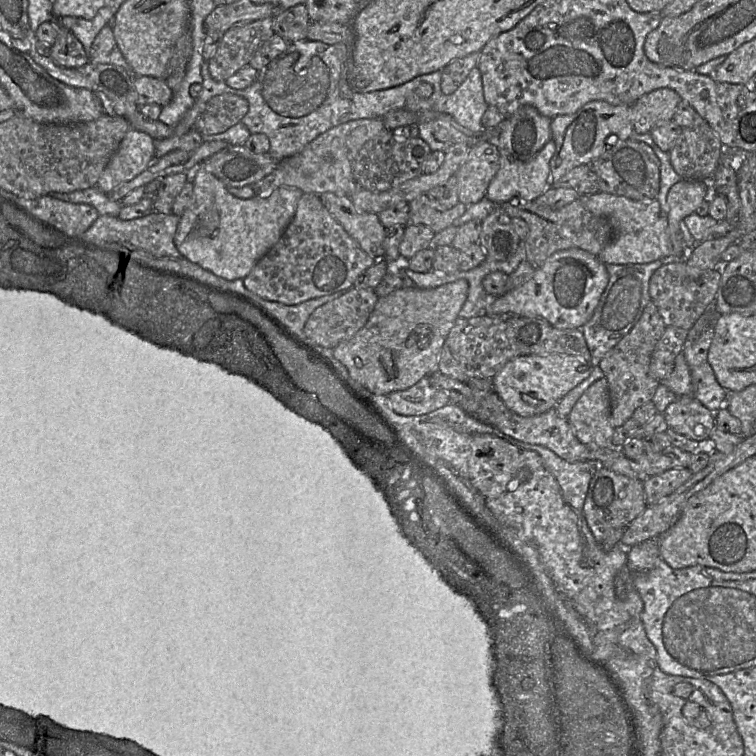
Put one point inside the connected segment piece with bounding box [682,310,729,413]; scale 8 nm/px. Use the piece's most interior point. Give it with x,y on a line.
706,389

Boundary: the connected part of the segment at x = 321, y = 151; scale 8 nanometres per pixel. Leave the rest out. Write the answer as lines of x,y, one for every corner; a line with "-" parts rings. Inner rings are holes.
359,119
334,127
309,143
300,153
278,163
275,170
253,184
252,189
257,196
267,196
279,187
295,187
303,193
319,196
323,193
332,192
336,195
349,197
357,209
378,215
393,205
400,202
411,202
420,195
444,184
458,171
470,151
470,147
464,143
449,145
444,151
444,161
436,172
421,174
388,191
374,193
361,187
356,182
352,173
352,166
363,145
384,130
387,129
382,119

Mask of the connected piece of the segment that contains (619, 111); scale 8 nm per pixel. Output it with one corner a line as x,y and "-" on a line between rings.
600,100
587,103
573,114
552,118
550,129
555,142
555,152
550,160
551,182
557,182
575,167
589,165
594,159
598,158
606,150
606,140
609,136
610,141
613,142
609,147
613,147
620,141
628,140
634,132
630,121
630,106
614,106

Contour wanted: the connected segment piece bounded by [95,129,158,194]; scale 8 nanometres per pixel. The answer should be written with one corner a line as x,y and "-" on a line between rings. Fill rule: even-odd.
131,129
95,185
108,194
145,173
158,160
158,142

